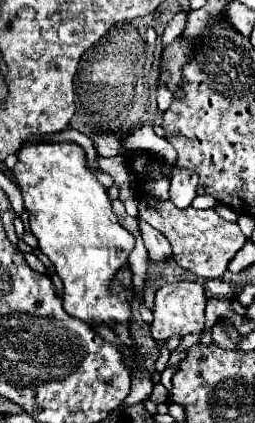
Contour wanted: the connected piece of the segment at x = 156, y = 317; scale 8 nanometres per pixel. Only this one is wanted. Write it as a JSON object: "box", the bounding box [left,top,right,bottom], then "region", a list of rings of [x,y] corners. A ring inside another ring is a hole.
{"box":[151,283,205,343],"region":[[[167,283],[155,293],[155,305],[153,305],[153,323],[151,323],[151,337],[159,343],[169,341],[175,335],[189,335],[189,333],[201,333],[205,329],[205,291],[199,283]]]}

